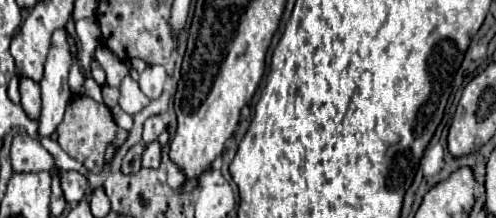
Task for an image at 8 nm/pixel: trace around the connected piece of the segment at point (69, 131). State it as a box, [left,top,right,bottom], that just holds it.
[57,95,129,173]

